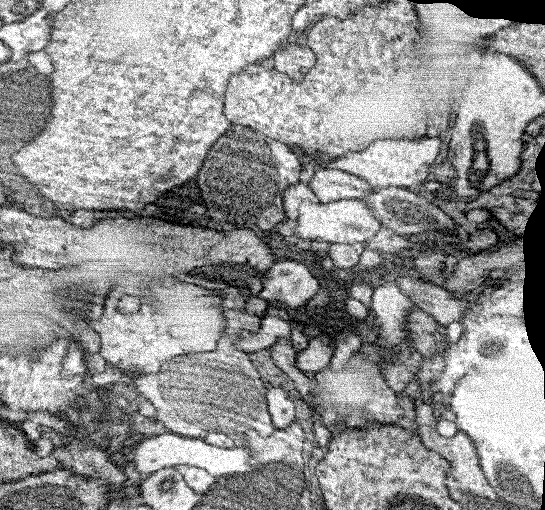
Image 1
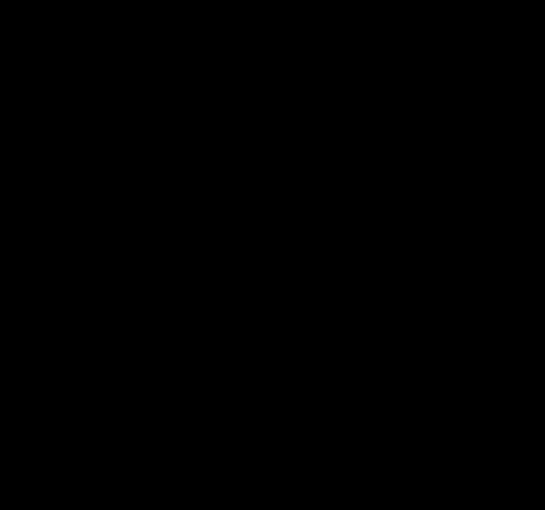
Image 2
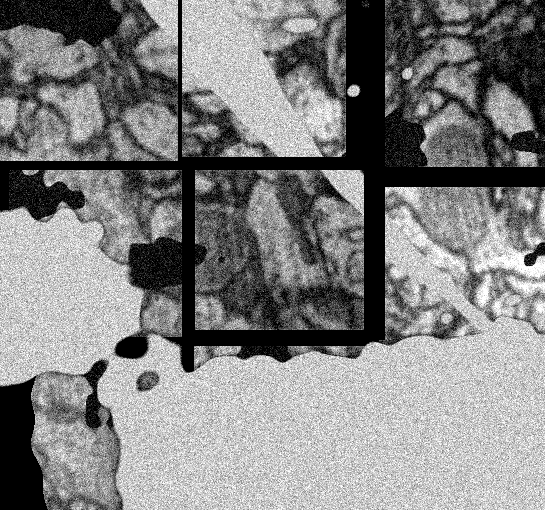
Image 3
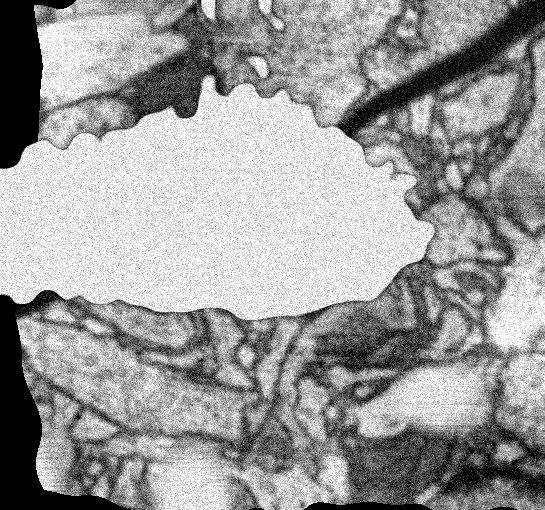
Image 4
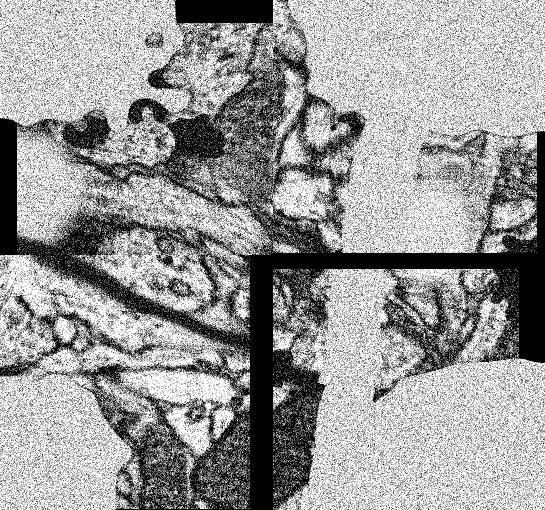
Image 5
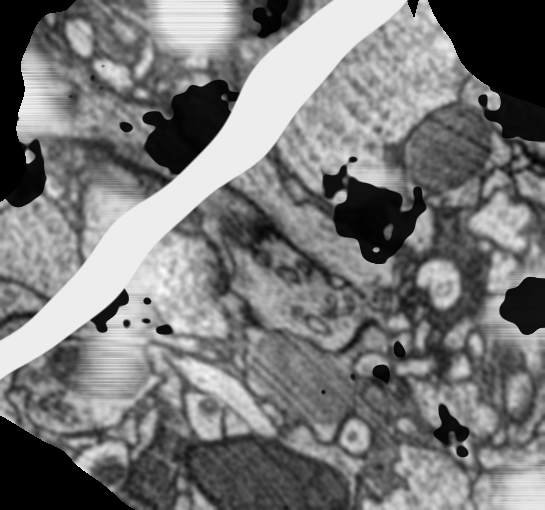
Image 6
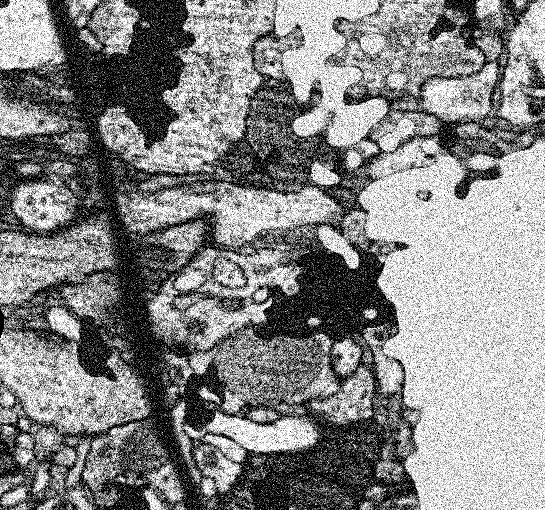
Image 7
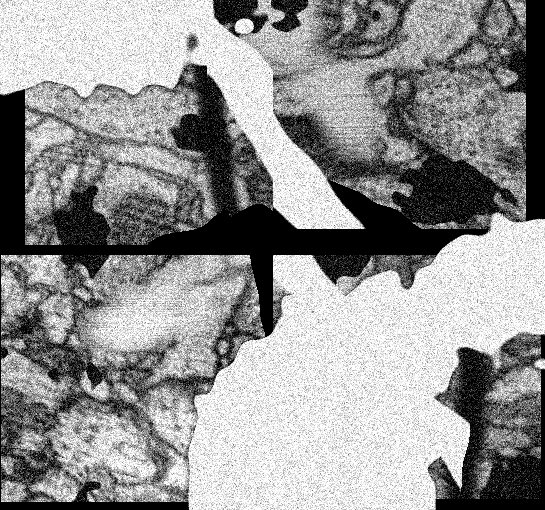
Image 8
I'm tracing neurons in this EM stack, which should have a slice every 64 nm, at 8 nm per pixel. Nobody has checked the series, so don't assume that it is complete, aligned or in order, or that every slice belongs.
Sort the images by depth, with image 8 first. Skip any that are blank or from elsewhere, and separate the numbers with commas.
8, 4, 3, 7, 1, 6, 5

